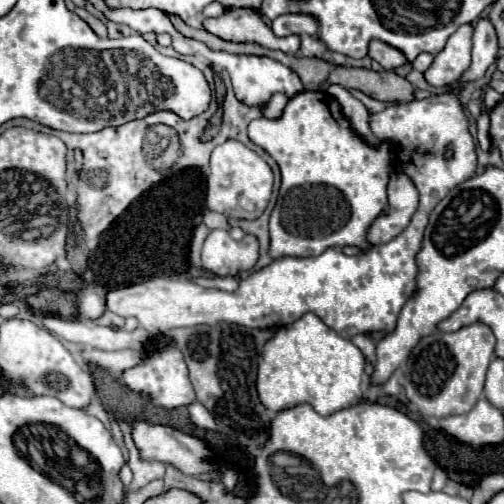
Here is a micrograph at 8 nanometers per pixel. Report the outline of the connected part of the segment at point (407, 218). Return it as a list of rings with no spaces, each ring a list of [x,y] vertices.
[[[403,172],[391,174],[387,194],[388,211],[369,228],[371,244],[385,244],[399,236],[399,232],[403,232],[403,228],[411,222],[411,216],[419,204],[419,192],[415,184],[411,184],[411,178],[403,176]]]

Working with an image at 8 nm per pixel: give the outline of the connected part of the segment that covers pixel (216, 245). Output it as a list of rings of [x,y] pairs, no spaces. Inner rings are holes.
[[[211,230],[203,244],[203,268],[215,276],[237,276],[253,270],[259,258],[259,240],[247,234],[243,240],[233,240],[227,230]]]

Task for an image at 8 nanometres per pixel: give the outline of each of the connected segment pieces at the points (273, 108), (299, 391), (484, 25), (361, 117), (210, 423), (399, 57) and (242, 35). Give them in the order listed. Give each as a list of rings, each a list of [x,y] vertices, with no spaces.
[[[275,94],[275,96],[271,96],[271,100],[263,106],[263,116],[267,116],[267,118],[277,118],[279,114],[281,114],[281,110],[283,110],[283,106],[287,104],[287,96],[283,96],[283,94]]]
[[[305,314],[297,322],[281,326],[265,344],[257,390],[261,402],[273,412],[309,402],[321,416],[329,416],[361,400],[363,368],[365,356],[351,340],[327,328],[315,314]]]
[[[481,18],[473,34],[473,62],[469,70],[461,76],[461,80],[481,78],[485,70],[497,60],[497,50],[499,50],[499,42],[497,42],[495,26],[491,24],[491,20]]]
[[[331,86],[327,92],[329,92],[331,96],[335,96],[335,98],[341,102],[343,114],[351,120],[353,130],[355,130],[367,144],[379,146],[381,140],[377,140],[377,138],[371,134],[371,130],[369,130],[369,112],[367,112],[367,108],[365,108],[357,98],[353,98],[347,88]]]
[[[197,400],[191,402],[187,406],[189,414],[191,414],[191,422],[197,428],[205,428],[205,430],[215,430],[215,420],[211,420],[211,414],[207,412],[207,408],[203,408],[203,404],[199,404]]]
[[[373,40],[369,44],[369,56],[373,60],[377,60],[385,70],[395,70],[407,62],[403,52],[395,52],[395,48],[391,48],[389,44],[383,44],[379,40]]]
[[[253,8],[225,10],[219,18],[205,18],[203,28],[231,42],[257,42],[271,50],[283,50],[285,54],[295,54],[299,50],[299,36],[275,36],[271,32],[271,26],[263,22],[259,10]]]

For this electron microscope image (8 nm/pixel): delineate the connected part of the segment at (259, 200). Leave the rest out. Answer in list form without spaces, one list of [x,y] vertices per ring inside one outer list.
[[[227,140],[211,152],[209,162],[209,178],[207,178],[207,198],[205,204],[209,210],[225,214],[229,218],[245,218],[255,220],[267,208],[273,190],[273,172],[269,164],[249,150],[245,144],[237,140]]]

